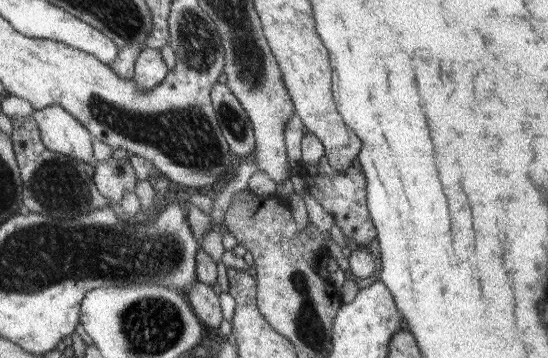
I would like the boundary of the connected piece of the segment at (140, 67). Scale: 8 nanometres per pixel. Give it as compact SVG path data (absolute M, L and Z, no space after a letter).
M143 47L135 59L134 75L131 79L138 88L137 91L147 90L158 85L167 71L158 49Z

